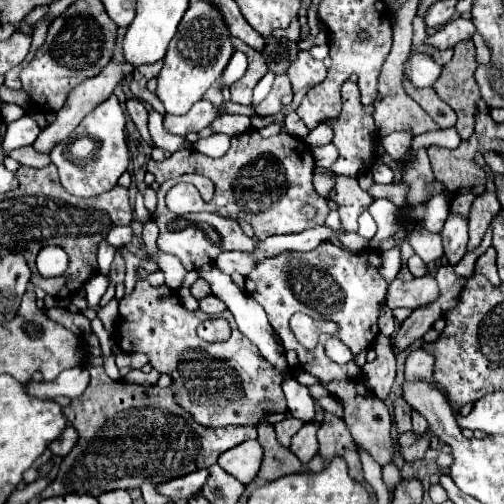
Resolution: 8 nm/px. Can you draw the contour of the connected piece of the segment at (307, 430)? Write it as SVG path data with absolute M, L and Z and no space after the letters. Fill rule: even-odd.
M306 423L294 437L292 437L292 445L290 451L306 465L312 461L312 457L318 451L318 439L316 439L316 431L318 431L318 423Z

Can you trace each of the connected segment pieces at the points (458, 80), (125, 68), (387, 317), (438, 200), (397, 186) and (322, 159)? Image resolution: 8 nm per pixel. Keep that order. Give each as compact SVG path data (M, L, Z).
M470 39L460 41L454 47L454 57L450 59L450 63L444 65L442 75L438 79L438 85L434 87L434 91L438 93L438 97L456 111L458 121L456 121L454 127L456 127L460 139L468 139L474 133L474 121L476 121L476 113L478 113L478 101L482 99L478 83L474 79L474 69L476 69L476 47L474 47L474 43Z
M110 61L96 77L90 77L86 81L82 81L80 85L76 85L70 93L68 93L68 99L66 99L66 105L56 113L56 119L52 121L52 125L48 125L46 129L42 129L42 133L38 135L38 139L34 141L34 149L40 151L40 153L50 153L54 149L54 145L58 145L62 139L66 139L66 135L70 135L70 131L74 131L74 127L78 127L78 123L98 105L102 103L104 99L108 99L108 95L114 91L114 87L134 71L132 63L116 63L116 61Z
M388 305L382 307L380 315L378 317L378 328L379 333L384 335L384 337L392 337L396 325L394 325L394 315L392 315L392 309Z
M438 195L438 197L430 199L428 209L426 209L426 219L424 219L422 227L426 227L432 233L440 233L440 229L444 225L444 219L448 215L450 215L450 207L446 205L446 199Z
M404 181L394 183L394 185L372 185L368 193L370 193L374 199L376 199L376 197L386 197L386 199L390 199L396 207L404 207L404 205L406 205L408 187L406 187Z
M328 143L324 147L316 147L316 149L312 149L312 153L314 153L314 159L316 159L316 167L326 167L326 169L338 157L338 151L334 151L332 143Z

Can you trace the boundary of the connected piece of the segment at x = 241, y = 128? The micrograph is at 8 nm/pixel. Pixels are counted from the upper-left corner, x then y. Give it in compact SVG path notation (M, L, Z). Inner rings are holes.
M222 115L220 119L214 119L214 125L210 125L216 133L226 133L226 135L240 135L250 131L250 117L246 115Z

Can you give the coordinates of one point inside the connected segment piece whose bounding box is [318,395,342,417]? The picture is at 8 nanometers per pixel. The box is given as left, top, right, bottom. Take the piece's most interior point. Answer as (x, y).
(330, 403)

